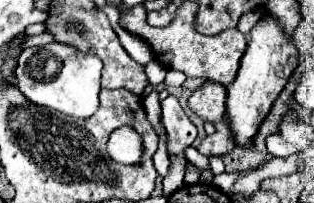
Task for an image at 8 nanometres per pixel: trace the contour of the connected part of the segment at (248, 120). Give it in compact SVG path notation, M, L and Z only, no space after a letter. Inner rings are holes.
M278 19L260 21L250 31L248 49L242 57L240 73L236 81L228 87L226 97L226 123L234 137L234 143L240 147L252 147L252 137L258 133L260 123L268 115L274 99L288 83L288 77L298 67L298 51L290 37L282 33L278 27Z

